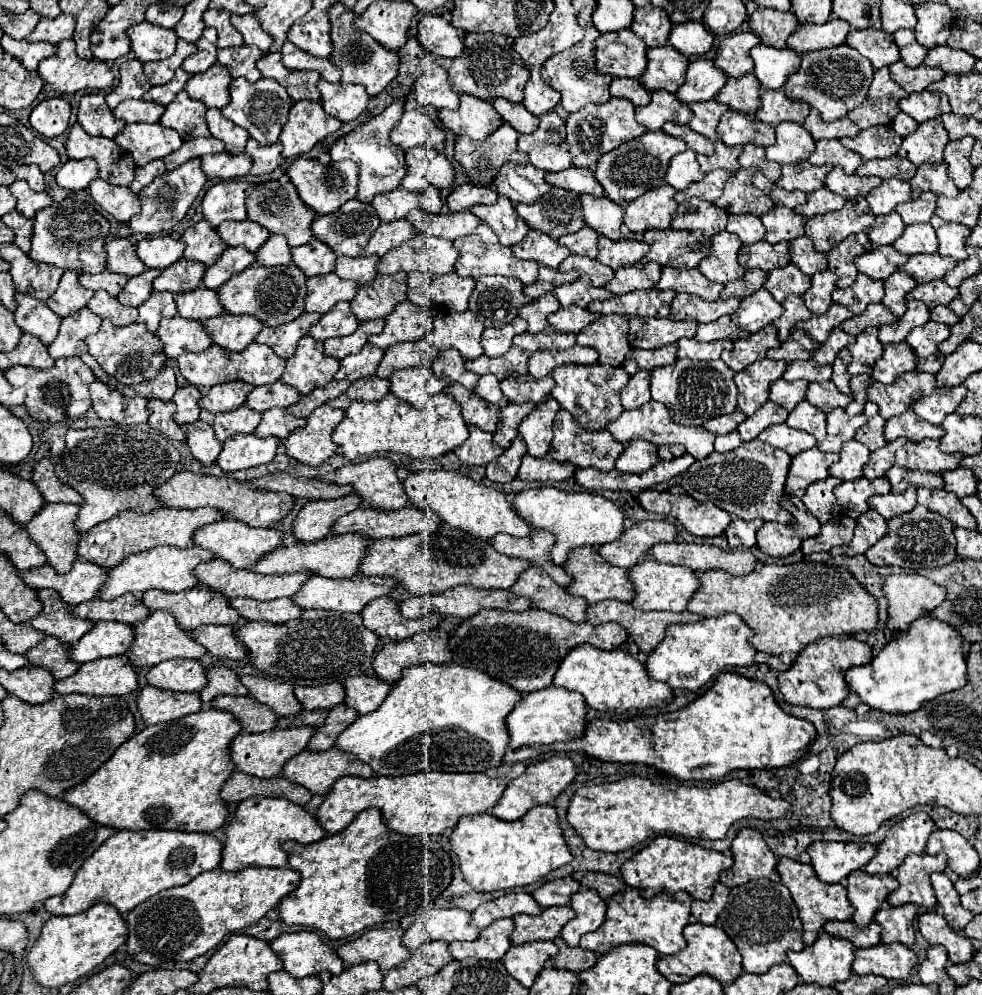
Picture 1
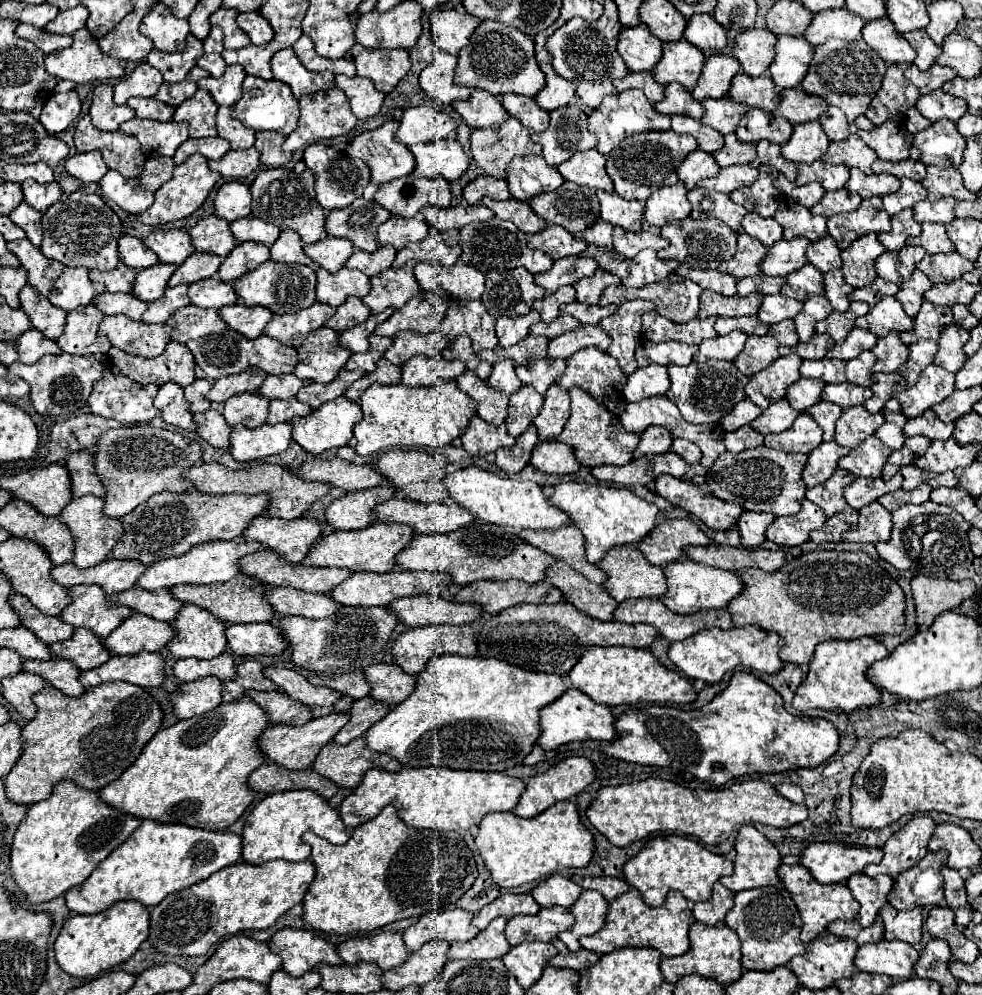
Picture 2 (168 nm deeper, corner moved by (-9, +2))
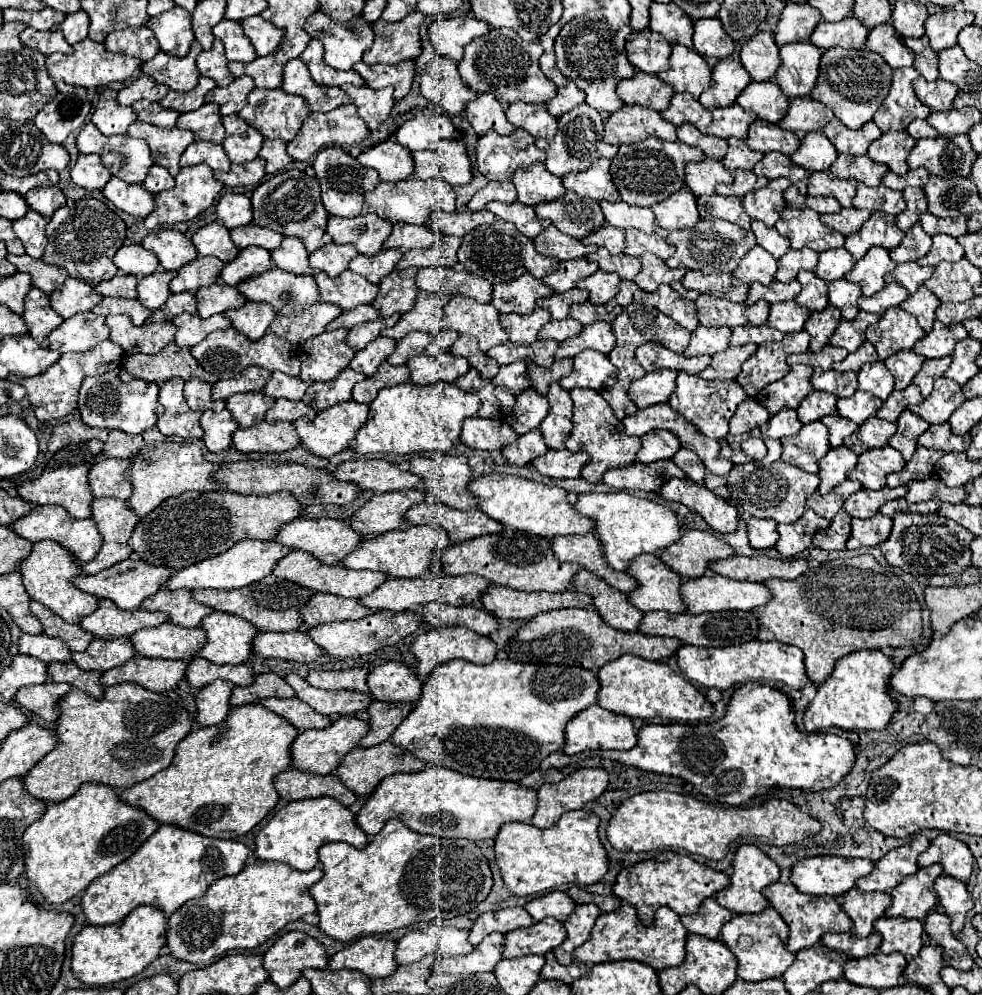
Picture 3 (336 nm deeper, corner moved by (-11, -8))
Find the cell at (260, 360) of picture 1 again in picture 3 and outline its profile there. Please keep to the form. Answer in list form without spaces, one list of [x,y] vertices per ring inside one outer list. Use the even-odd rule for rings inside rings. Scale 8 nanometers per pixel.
[[[235,329],[215,331],[207,339],[203,339],[199,345],[191,347],[191,355],[197,359],[197,363],[211,375],[217,375],[219,379],[229,379],[233,375],[239,375],[247,367],[265,367],[269,371],[283,371],[287,375],[297,377],[299,375],[299,359],[291,349],[291,343],[287,339],[281,339],[273,335],[271,331],[263,335],[259,341],[249,341],[245,335],[237,333]]]

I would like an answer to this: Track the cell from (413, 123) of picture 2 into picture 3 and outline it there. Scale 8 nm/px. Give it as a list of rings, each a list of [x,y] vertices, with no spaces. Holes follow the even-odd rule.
[[[433,115],[433,117],[415,117],[405,121],[397,129],[397,141],[407,147],[409,151],[423,151],[433,149],[435,143],[451,139],[455,133],[453,123],[447,115]]]

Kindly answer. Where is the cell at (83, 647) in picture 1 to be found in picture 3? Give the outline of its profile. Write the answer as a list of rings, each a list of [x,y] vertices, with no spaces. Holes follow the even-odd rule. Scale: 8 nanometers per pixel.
[[[163,623],[151,629],[135,631],[131,637],[135,653],[157,659],[189,659],[205,645],[205,631],[201,627],[185,629],[173,623]]]

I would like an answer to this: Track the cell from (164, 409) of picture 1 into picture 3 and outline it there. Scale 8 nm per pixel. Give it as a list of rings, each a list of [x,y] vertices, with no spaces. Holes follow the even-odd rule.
[[[171,379],[161,385],[159,403],[163,405],[163,415],[157,421],[157,427],[163,435],[183,437],[183,439],[199,439],[203,437],[203,429],[199,425],[201,413],[191,411],[183,397],[183,379]]]

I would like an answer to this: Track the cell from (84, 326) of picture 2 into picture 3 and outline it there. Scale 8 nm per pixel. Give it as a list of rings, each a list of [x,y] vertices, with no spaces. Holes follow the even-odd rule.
[[[77,313],[65,319],[53,335],[49,335],[49,347],[59,353],[83,353],[103,343],[109,337],[105,317],[95,313]]]

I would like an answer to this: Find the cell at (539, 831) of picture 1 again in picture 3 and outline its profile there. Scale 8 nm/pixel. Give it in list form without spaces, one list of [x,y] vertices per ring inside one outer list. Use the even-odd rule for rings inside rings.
[[[569,811],[565,813],[555,827],[549,829],[537,829],[531,823],[507,823],[501,827],[501,831],[495,837],[495,863],[499,867],[499,873],[503,877],[505,887],[513,895],[533,895],[533,893],[545,893],[553,887],[573,883],[573,885],[593,885],[603,879],[607,873],[609,861],[605,855],[605,849],[597,837],[597,825],[599,817],[593,811]]]

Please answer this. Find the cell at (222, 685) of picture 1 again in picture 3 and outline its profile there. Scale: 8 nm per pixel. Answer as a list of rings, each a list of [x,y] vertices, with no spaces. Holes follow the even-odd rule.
[[[261,673],[253,677],[249,687],[233,687],[233,695],[229,699],[231,707],[255,703],[263,697],[293,697],[295,691],[275,673]]]

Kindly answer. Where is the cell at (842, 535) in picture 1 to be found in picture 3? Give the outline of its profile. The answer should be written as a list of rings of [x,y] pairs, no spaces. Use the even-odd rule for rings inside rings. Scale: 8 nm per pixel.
[[[841,509],[839,515],[835,515],[835,519],[831,521],[831,527],[825,531],[817,531],[817,535],[813,535],[813,545],[819,549],[845,549],[845,543],[851,535],[851,517]]]

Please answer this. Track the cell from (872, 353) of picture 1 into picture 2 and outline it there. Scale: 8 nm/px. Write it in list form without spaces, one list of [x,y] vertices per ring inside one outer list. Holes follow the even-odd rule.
[[[889,333],[887,337],[881,337],[873,349],[873,353],[877,355],[877,363],[875,363],[875,373],[879,371],[897,371],[899,365],[903,365],[909,357],[909,347],[899,341],[897,333]]]

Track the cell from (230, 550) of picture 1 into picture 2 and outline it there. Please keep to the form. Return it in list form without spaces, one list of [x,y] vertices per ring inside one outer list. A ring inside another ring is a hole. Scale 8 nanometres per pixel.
[[[259,515],[253,519],[243,533],[245,541],[265,543],[269,549],[281,553],[291,563],[301,563],[309,549],[323,537],[325,525],[313,517],[279,519],[269,515]]]

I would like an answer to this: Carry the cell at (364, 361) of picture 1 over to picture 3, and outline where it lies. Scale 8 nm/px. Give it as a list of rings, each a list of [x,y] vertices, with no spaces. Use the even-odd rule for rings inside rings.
[[[377,337],[373,343],[369,343],[363,351],[355,353],[349,367],[363,375],[375,375],[379,365],[395,351],[395,341],[387,337]]]

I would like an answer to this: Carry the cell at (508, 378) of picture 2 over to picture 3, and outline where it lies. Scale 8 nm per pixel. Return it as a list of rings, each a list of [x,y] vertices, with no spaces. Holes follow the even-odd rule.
[[[517,361],[517,363],[503,365],[499,369],[499,373],[491,379],[491,383],[497,385],[497,387],[509,389],[513,395],[517,395],[521,391],[527,391],[531,387],[531,383],[527,379],[527,363],[525,361]]]

